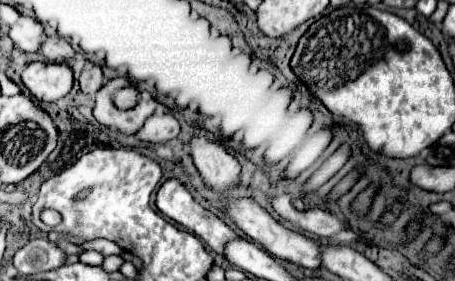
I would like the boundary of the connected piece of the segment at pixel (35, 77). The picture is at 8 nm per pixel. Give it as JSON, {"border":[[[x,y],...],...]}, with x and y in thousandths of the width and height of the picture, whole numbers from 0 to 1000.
{"border":[[[66,224],[48,253],[48,295],[84,359],[127,359],[163,302],[158,238],[145,224]]]}

